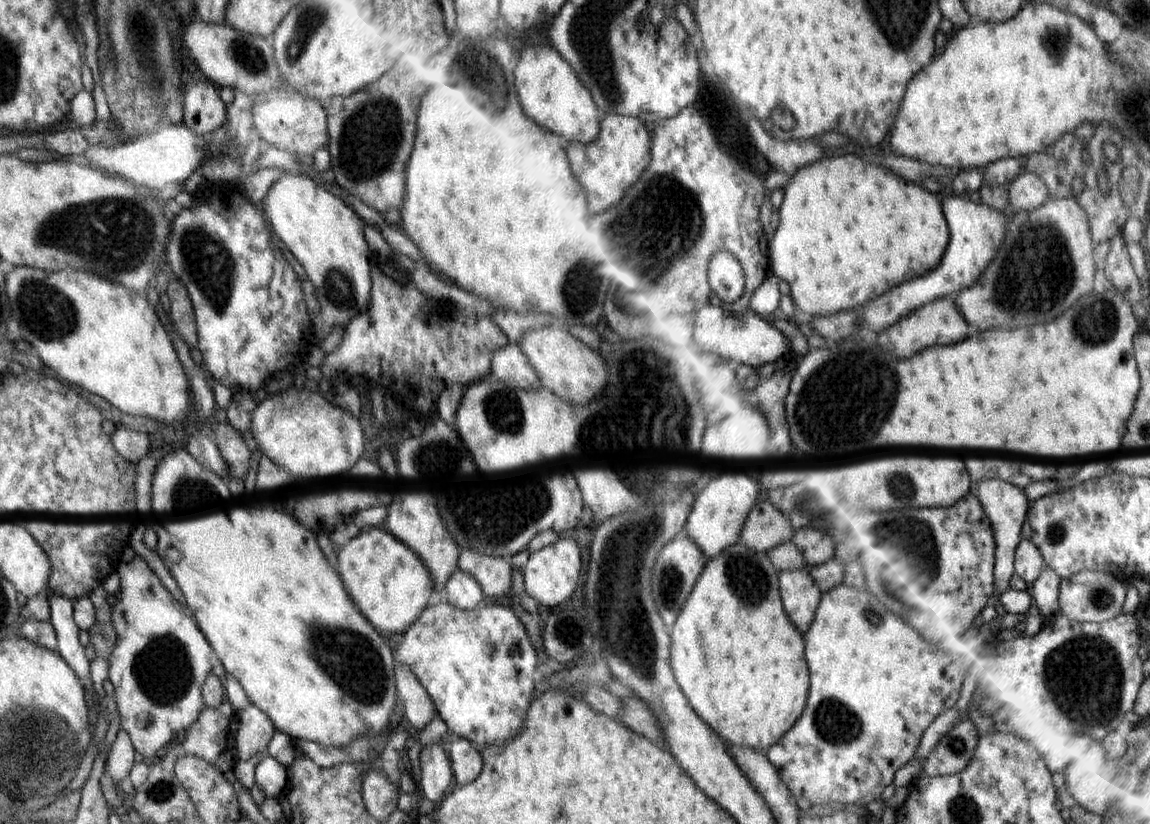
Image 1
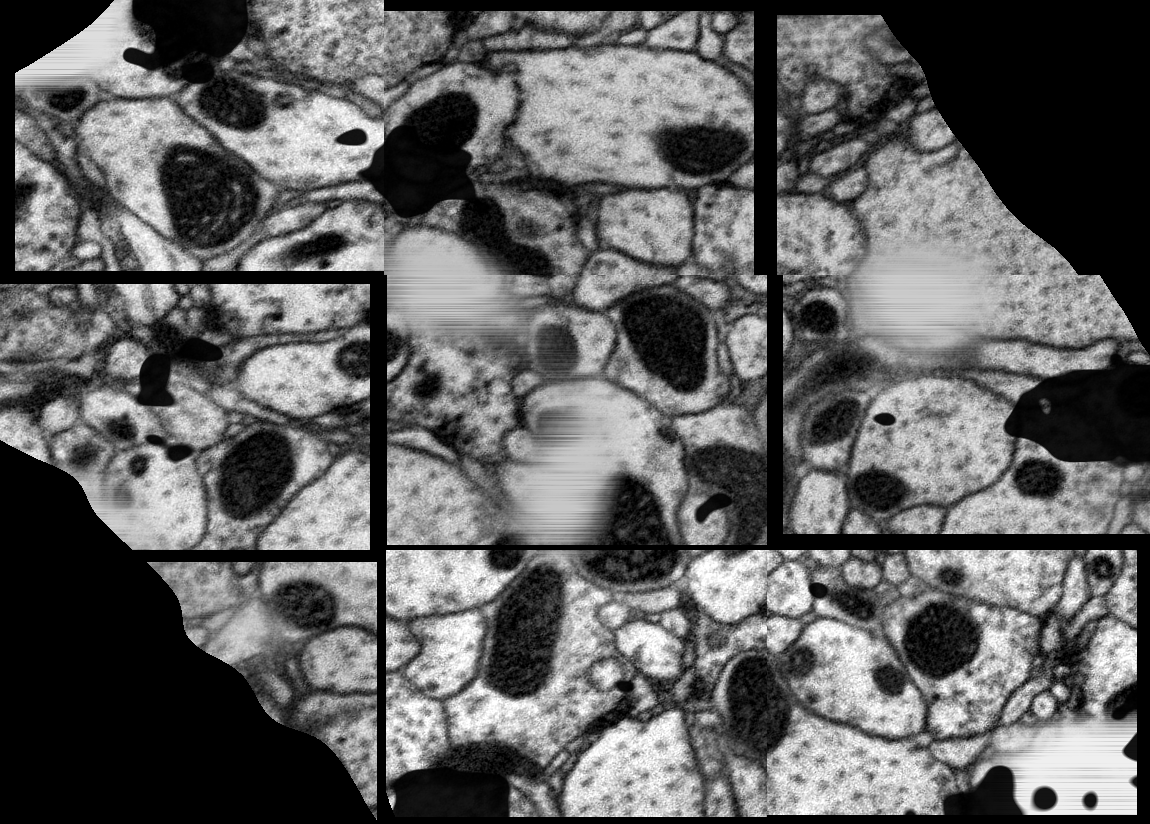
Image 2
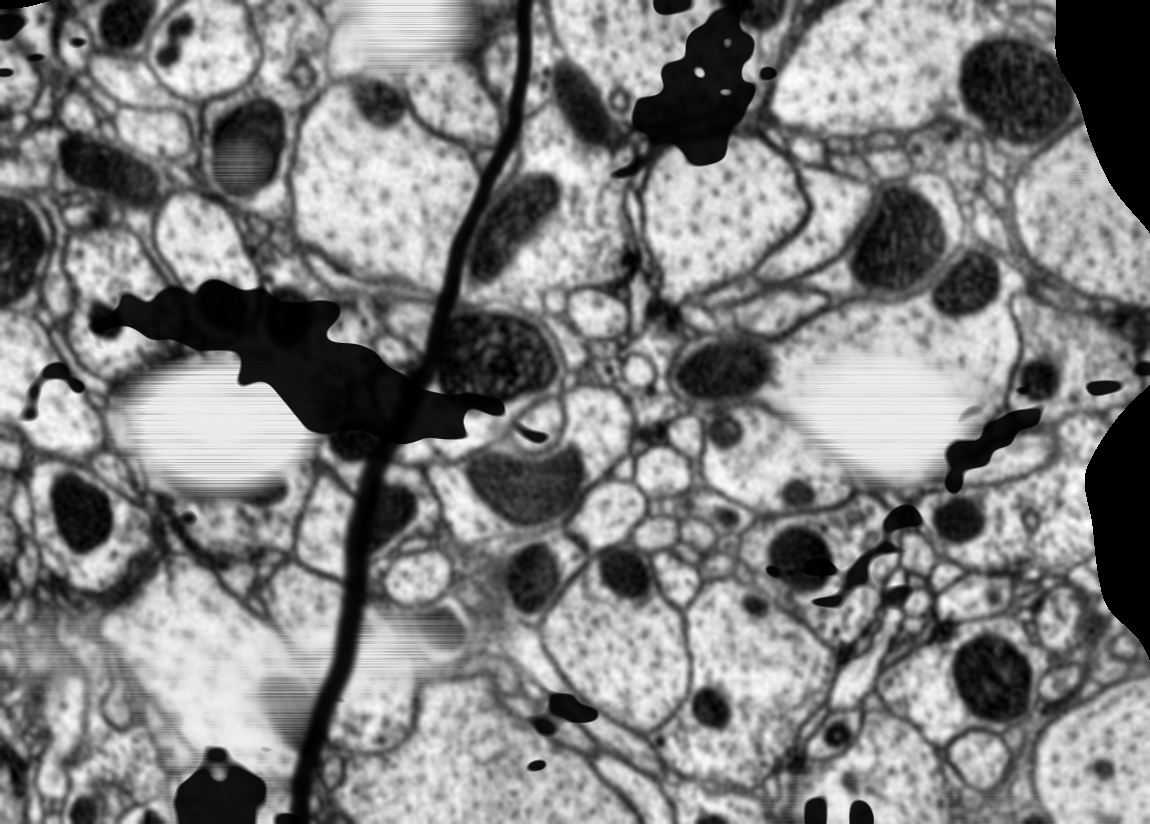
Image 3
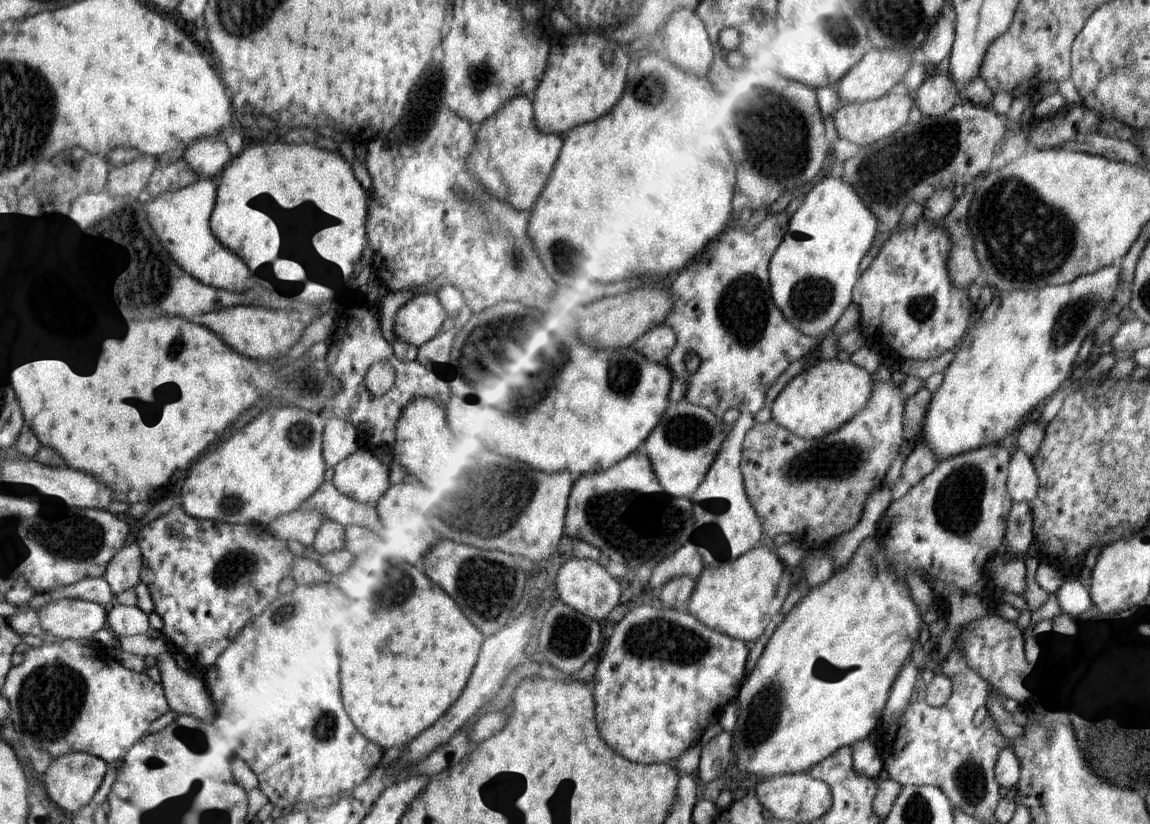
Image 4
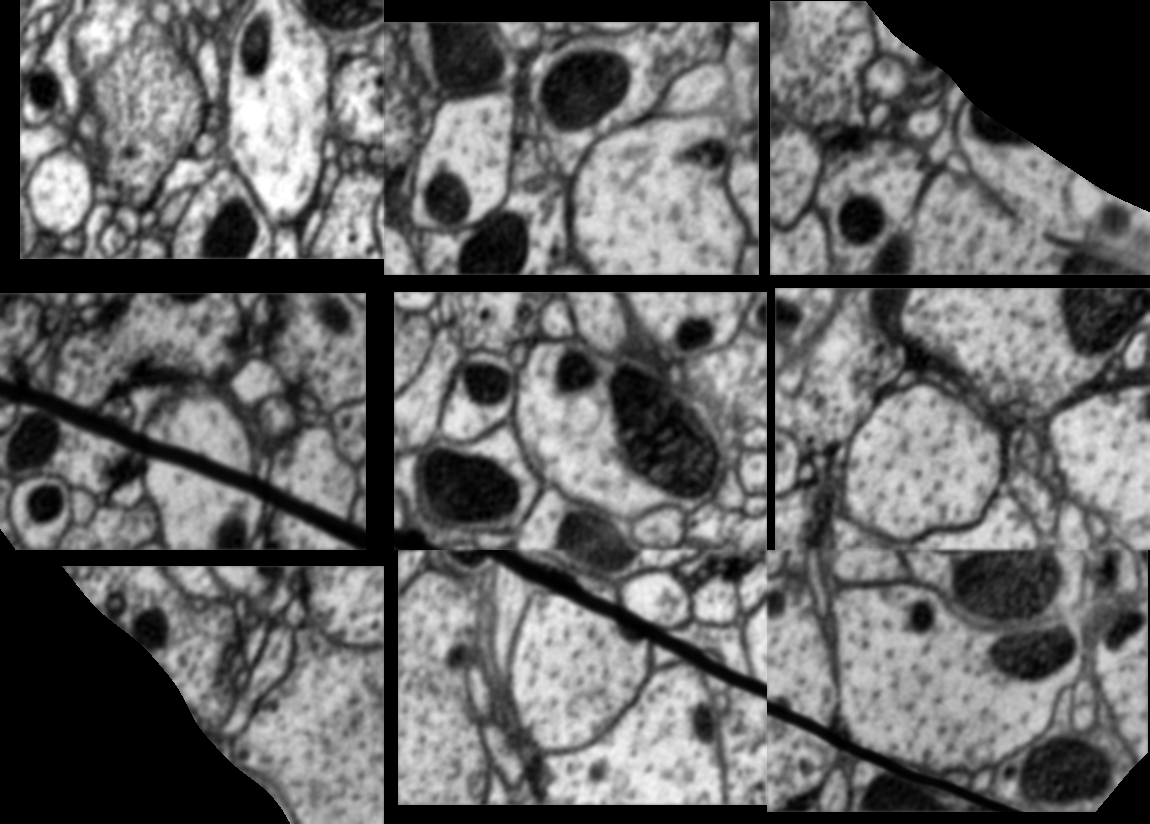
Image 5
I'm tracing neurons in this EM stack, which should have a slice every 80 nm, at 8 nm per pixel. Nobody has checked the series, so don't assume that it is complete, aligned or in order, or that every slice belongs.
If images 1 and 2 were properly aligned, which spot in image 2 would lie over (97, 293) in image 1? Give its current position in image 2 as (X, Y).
(241, 152)

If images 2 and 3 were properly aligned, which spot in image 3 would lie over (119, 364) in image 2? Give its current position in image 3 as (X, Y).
(71, 106)

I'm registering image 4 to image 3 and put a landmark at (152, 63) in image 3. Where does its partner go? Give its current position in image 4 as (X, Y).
(867, 48)

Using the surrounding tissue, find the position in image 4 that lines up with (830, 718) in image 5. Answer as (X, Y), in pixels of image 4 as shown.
(183, 481)

